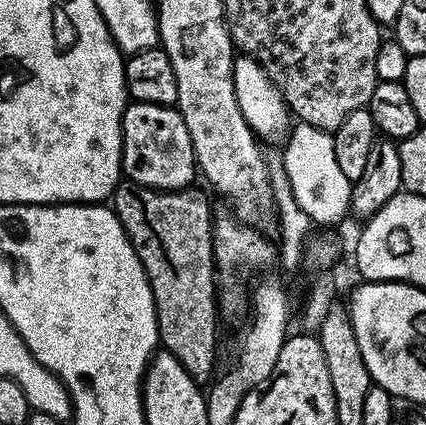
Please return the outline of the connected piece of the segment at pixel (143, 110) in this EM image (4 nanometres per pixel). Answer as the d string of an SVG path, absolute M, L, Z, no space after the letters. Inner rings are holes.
M131 103L124 114L122 123L122 171L125 179L132 184L139 184L157 192L182 192L199 179L198 159L192 146L192 134L184 122L177 107Z

